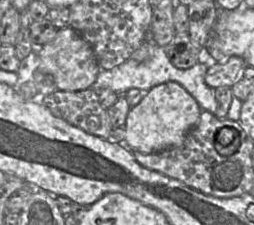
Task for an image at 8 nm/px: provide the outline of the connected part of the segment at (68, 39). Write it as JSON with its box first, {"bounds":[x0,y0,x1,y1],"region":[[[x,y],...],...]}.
{"bounds":[38,26,100,91],"region":[[[70,26],[57,30],[48,43],[38,52],[39,69],[49,74],[61,91],[81,91],[91,88],[100,71],[100,66],[90,44]]]}

